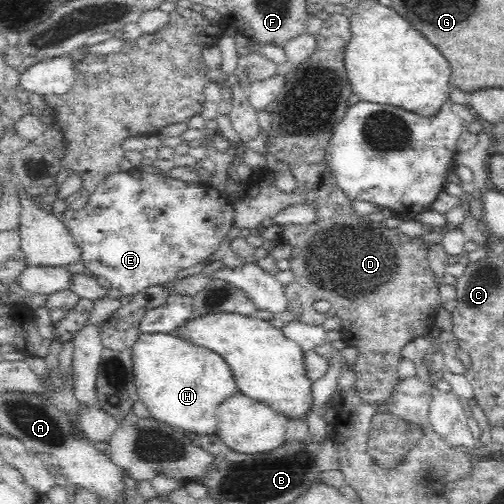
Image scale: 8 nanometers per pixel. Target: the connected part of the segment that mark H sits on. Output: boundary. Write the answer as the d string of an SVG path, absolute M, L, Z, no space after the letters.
M139 334L138 341L131 347L133 373L137 400L141 400L150 412L150 417L168 426L182 430L210 435L217 433L216 409L224 400L231 398L238 391L232 369L223 357L186 341L176 334Z

